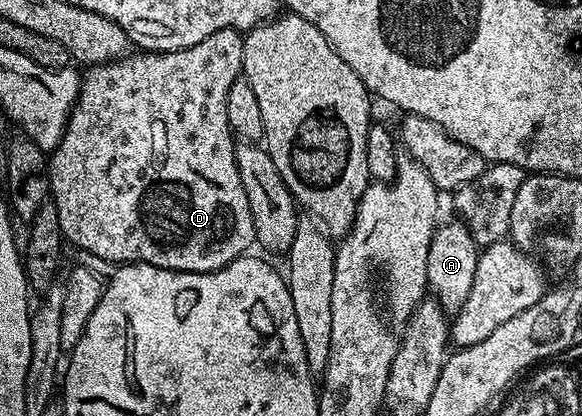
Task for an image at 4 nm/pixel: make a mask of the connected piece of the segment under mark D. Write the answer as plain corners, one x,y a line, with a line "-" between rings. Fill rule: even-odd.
221,29
187,49
167,53
134,51
117,61
91,65
81,74
78,98
70,109
66,129
62,132
58,148
48,157
52,204
56,207
56,215
60,215
63,238
69,244
71,241
75,250
91,252
115,263
143,261
152,267
185,273
214,273
237,257
251,252
250,245
255,244
252,211
248,207
248,195
244,195
244,183
240,183
240,171
236,167
234,154
236,138
230,132
228,123
228,91
232,83
242,76
242,38
243,34
239,30

